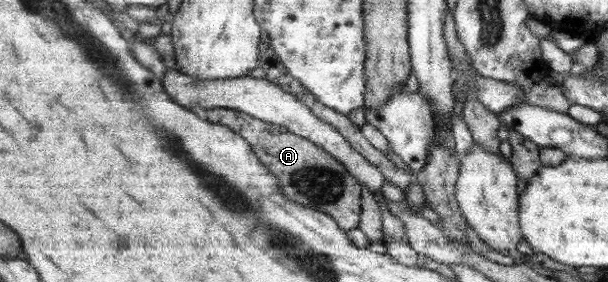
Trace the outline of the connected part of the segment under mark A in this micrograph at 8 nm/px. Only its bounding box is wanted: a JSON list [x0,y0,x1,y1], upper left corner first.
[203,108,363,231]

